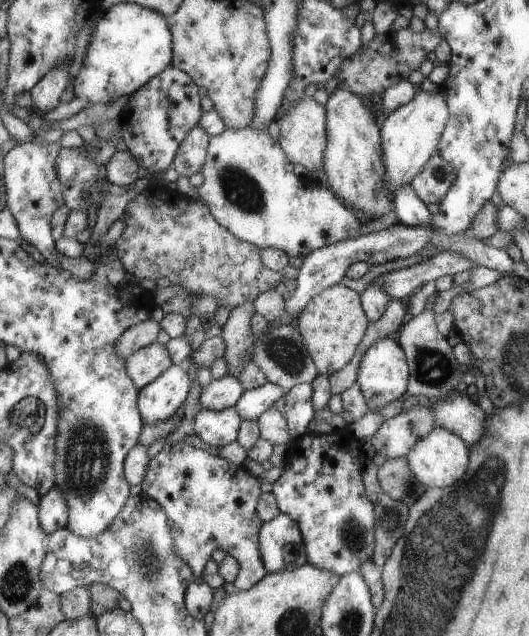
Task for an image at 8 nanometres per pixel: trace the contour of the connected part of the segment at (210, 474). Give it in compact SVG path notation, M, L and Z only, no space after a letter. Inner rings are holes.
M184 440L173 446L165 446L163 450L152 458L149 472L142 484L142 491L149 497L157 500L167 513L169 526L172 528L173 546L175 552L195 570L197 578L203 576L207 562L211 560L211 554L221 548L228 555L233 556L239 562L239 574L229 589L249 590L265 576L268 576L263 554L260 554L260 531L265 522L258 512L259 500L262 492L260 479L255 478L247 468L241 464L233 464L221 456L215 456L205 450L193 448Z

